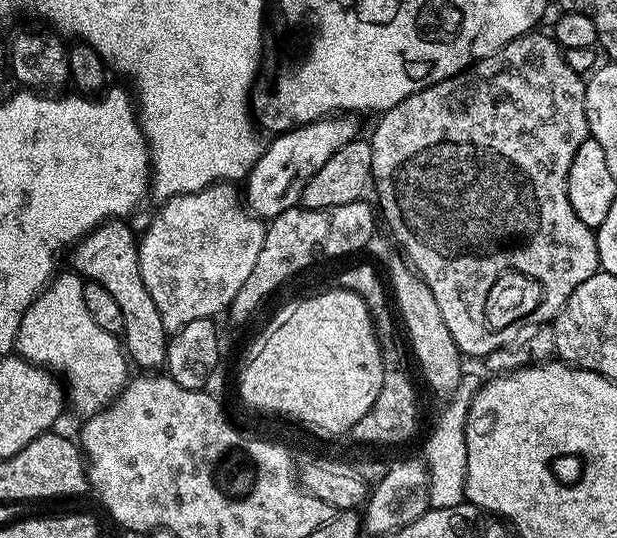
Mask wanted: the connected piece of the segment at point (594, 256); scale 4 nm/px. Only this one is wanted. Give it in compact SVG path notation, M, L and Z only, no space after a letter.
M533 30L527 36L519 36L516 40L510 41L505 48L500 48L492 56L476 61L471 68L453 76L451 80L443 80L423 88L421 92L410 94L377 119L380 121L377 122L372 136L370 135L372 184L374 192L376 188L377 198L380 199L379 215L383 223L384 220L388 223L397 245L404 241L404 232L408 232L408 228L412 228L412 232L416 232L420 240L428 240L428 236L444 240L448 232L456 232L456 236L461 236L460 228L464 228L464 239L476 236L476 232L480 232L480 236L492 236L492 244L488 244L487 251L495 249L504 252L508 260L516 260L516 270L521 277L539 282L548 296L551 292L556 292L556 296L565 296L567 300L570 294L574 294L574 290L578 290L578 286L582 286L582 282L586 282L586 278L601 271L595 231L591 227L588 229L587 222L572 209L572 200L568 197L568 176L573 175L573 154L578 150L578 146L582 146L584 141L589 139L589 134L584 101L586 80L564 61L563 55L565 56L565 53L551 35L543 36L540 30Z

